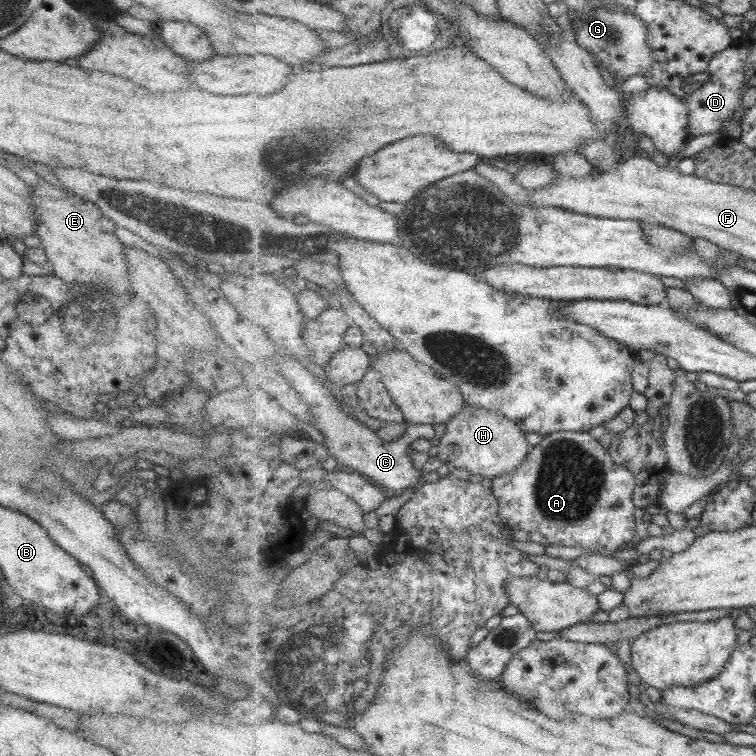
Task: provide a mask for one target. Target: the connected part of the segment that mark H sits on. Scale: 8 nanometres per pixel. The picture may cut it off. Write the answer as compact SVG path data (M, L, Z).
M465 404L464 409L446 422L437 457L450 468L465 468L471 474L494 479L500 474L517 470L526 461L532 448L525 433L504 414Z

